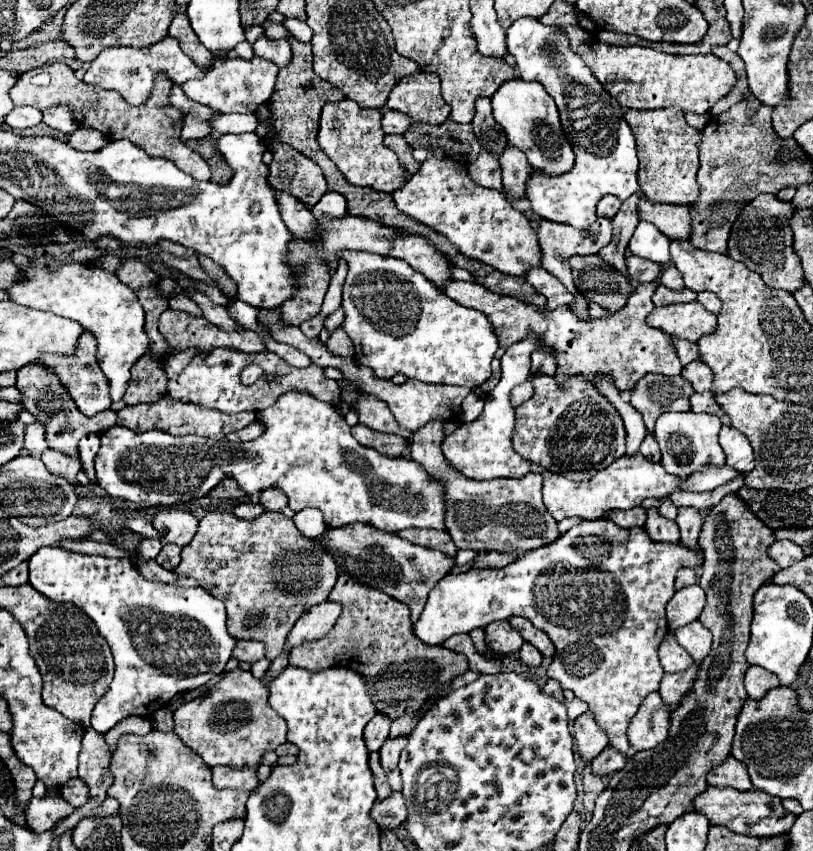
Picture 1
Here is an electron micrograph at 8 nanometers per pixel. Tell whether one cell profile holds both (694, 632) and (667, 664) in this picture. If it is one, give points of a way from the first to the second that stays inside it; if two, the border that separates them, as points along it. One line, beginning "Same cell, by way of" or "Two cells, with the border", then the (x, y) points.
Two cells, with the border (669, 633), (672, 636), (674, 636), (674, 638), (678, 641), (678, 644), (682, 646), (684, 650), (688, 651), (688, 654), (692, 656), (696, 664)

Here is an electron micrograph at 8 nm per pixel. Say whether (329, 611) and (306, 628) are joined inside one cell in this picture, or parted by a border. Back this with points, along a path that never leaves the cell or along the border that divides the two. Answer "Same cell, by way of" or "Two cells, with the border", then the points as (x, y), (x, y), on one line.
Same cell, by way of (317, 618)

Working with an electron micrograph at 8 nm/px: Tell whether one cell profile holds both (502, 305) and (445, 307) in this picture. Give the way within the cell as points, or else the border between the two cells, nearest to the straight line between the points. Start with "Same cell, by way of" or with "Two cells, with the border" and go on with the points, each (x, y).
Two cells, with the border (440, 287), (444, 294), (447, 294), (458, 304), (479, 310), (489, 316), (493, 331), (496, 332), (499, 347)

